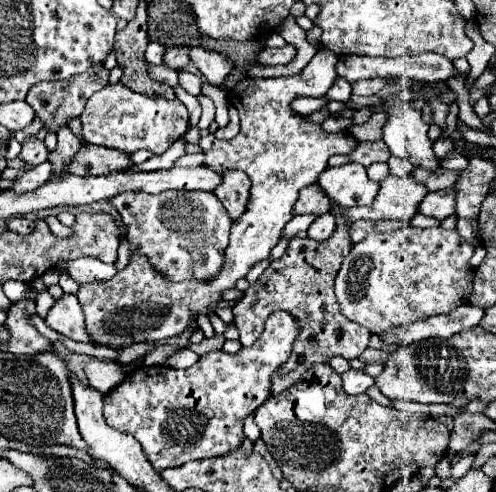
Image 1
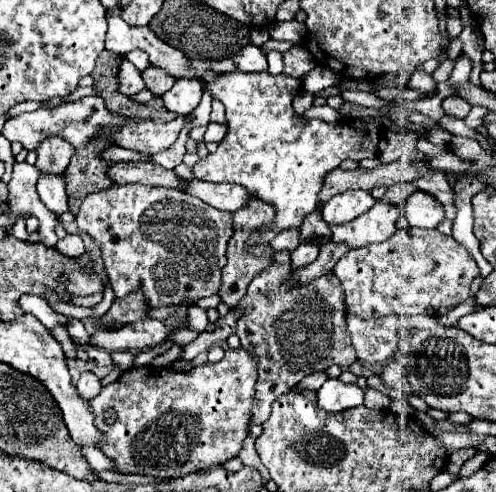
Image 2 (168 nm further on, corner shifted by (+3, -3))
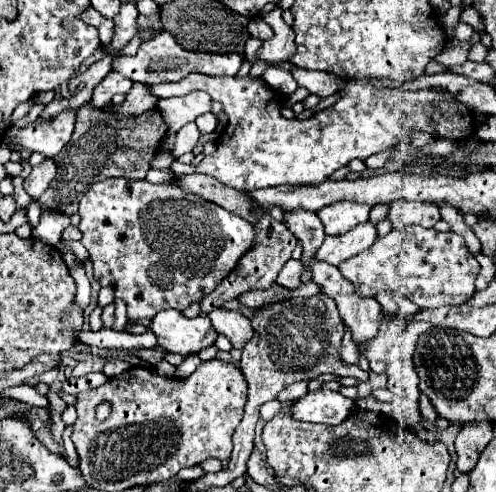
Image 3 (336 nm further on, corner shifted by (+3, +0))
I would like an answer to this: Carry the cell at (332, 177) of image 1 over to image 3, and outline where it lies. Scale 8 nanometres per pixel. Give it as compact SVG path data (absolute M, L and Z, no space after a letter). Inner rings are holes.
M340 201L340 203L328 205L326 209L320 209L316 215L324 223L324 231L328 235L342 235L354 229L358 223L368 221L370 205L356 203L356 201Z

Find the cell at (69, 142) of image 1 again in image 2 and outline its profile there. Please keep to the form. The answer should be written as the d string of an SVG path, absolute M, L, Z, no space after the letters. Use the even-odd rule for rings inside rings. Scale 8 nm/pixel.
M42 176L38 180L38 194L40 200L44 202L44 206L58 214L68 212L68 198L66 198L66 190L64 190L64 176Z

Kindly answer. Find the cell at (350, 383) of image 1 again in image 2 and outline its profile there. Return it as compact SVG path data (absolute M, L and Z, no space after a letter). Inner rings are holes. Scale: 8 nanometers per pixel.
M338 378L326 380L316 392L318 408L328 414L338 414L348 408L356 408L362 404L362 400L364 392L356 384L342 384Z

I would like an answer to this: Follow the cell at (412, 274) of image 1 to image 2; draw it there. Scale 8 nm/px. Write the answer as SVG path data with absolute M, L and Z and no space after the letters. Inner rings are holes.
M410 226L404 230L396 230L394 236L390 236L390 240L386 242L350 250L334 266L334 276L340 280L344 288L346 308L358 314L360 318L372 318L372 316L380 318L388 314L442 316L468 298L470 284L478 276L478 264L466 252L466 248L462 248L462 244L458 244L452 236L444 236L438 230L422 230Z

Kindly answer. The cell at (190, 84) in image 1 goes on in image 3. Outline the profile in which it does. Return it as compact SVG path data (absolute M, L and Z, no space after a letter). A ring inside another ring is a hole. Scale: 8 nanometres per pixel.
M192 91L192 93L182 95L182 97L160 99L158 111L162 113L168 129L176 133L180 127L184 127L186 123L194 121L198 115L208 113L210 103L212 103L212 99L210 99L208 93Z

